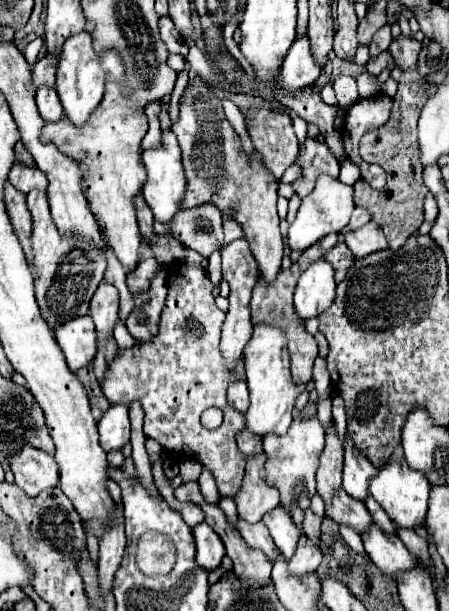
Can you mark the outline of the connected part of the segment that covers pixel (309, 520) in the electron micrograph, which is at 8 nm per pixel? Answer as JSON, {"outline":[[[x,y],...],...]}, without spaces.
{"outline":[[[307,508],[307,510],[305,510],[305,520],[303,520],[303,530],[305,530],[307,538],[309,538],[313,544],[319,544],[319,542],[321,542],[321,540],[319,540],[319,526],[321,526],[319,518],[311,512],[311,508]]]}

